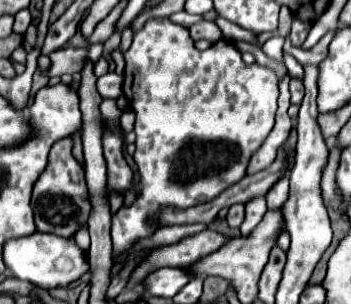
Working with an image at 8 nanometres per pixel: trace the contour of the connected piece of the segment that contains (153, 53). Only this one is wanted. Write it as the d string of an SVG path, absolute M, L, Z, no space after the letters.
M147 19L143 29L137 33L137 43L131 43L127 49L125 61L123 93L137 115L133 159L141 169L141 195L131 207L121 207L113 217L113 255L127 251L137 239L151 235L157 225L149 225L147 219L163 205L187 209L215 199L231 183L237 183L245 175L253 151L259 149L273 129L279 97L279 79L273 69L259 63L247 65L241 59L239 49L229 39L219 39L209 49L199 51L193 45L189 29L169 19Z

